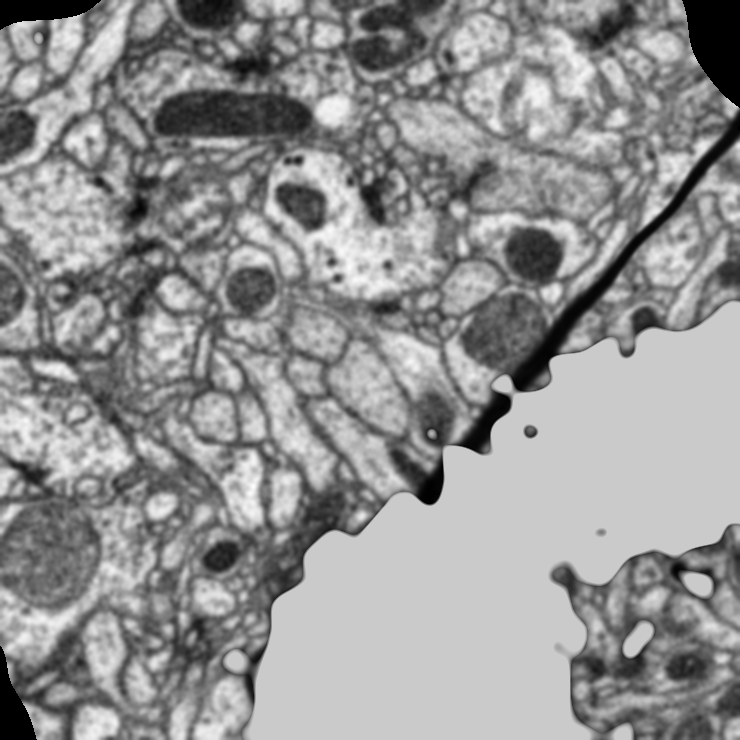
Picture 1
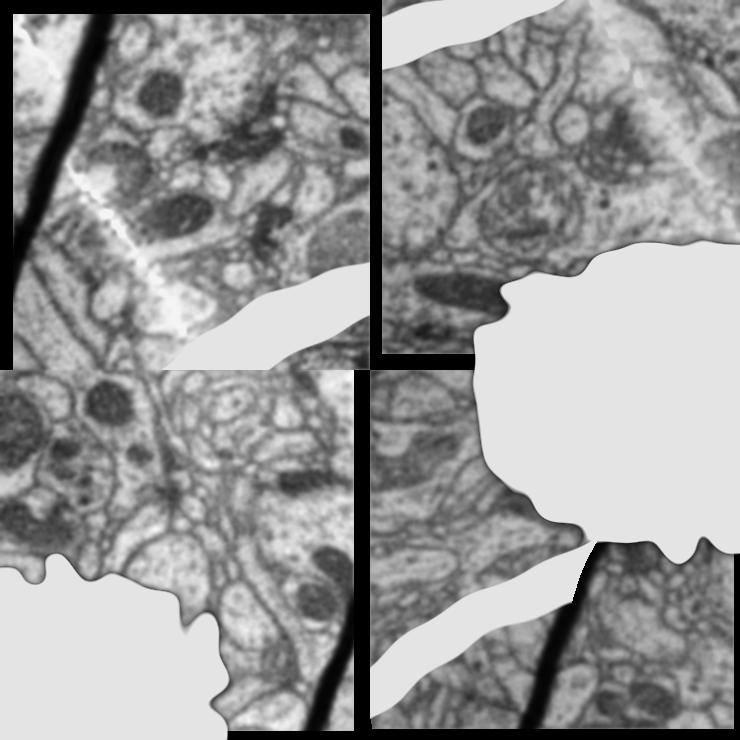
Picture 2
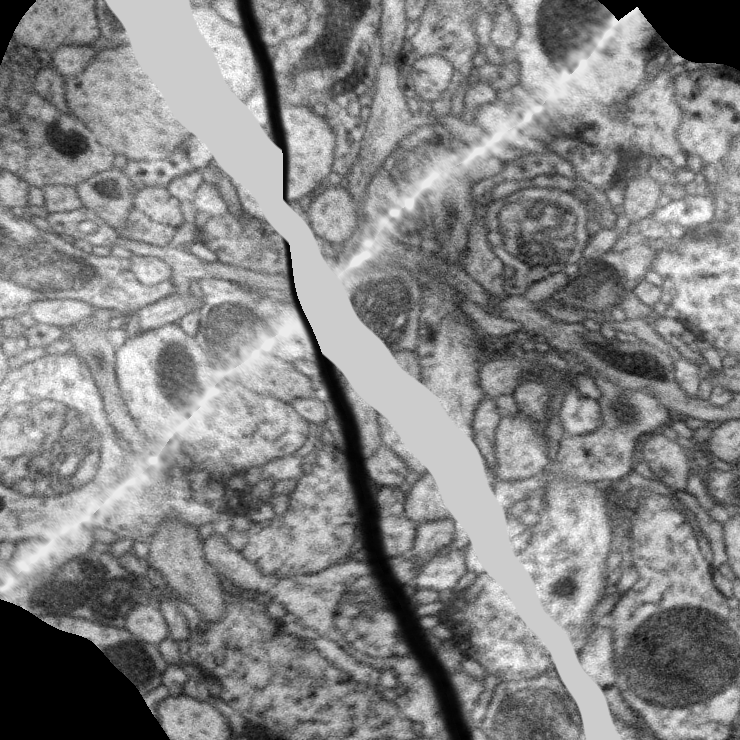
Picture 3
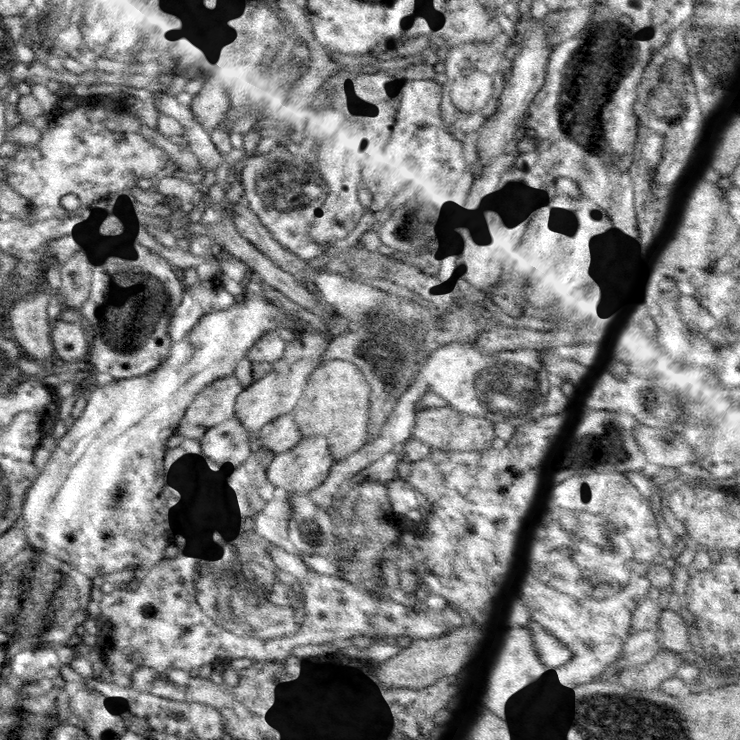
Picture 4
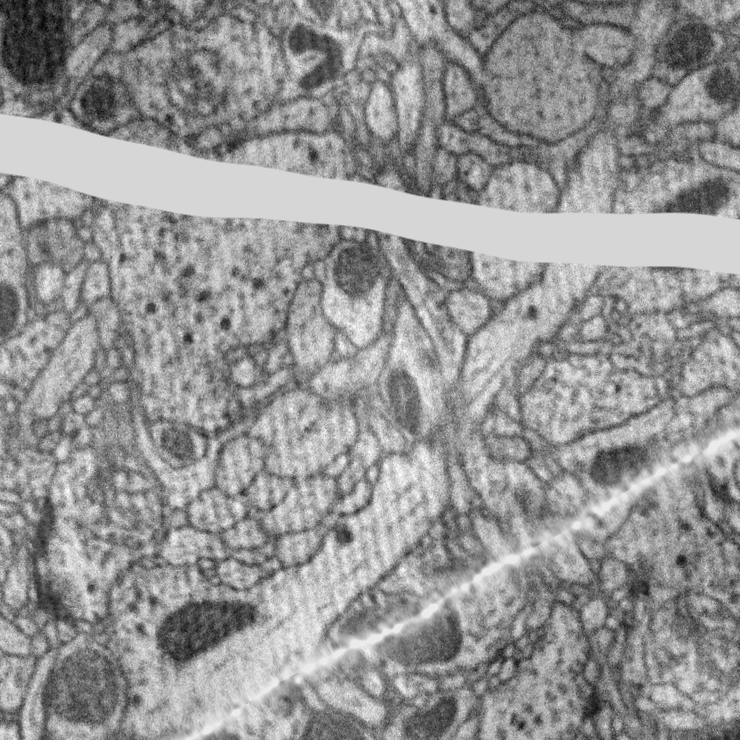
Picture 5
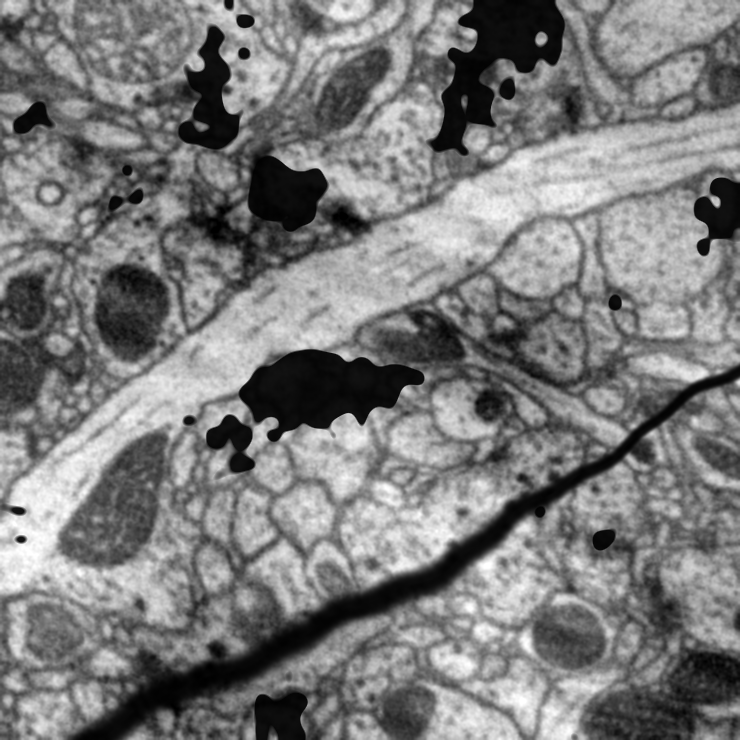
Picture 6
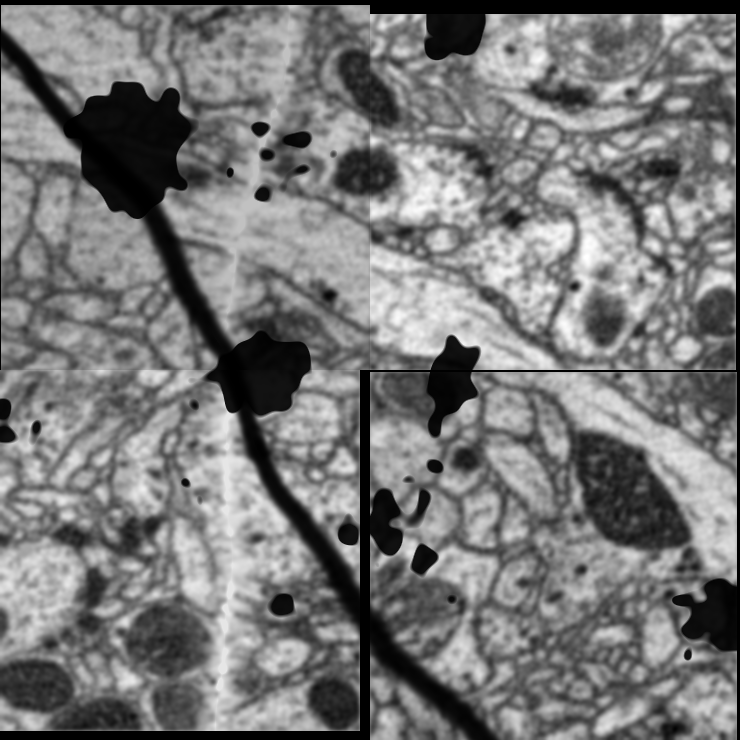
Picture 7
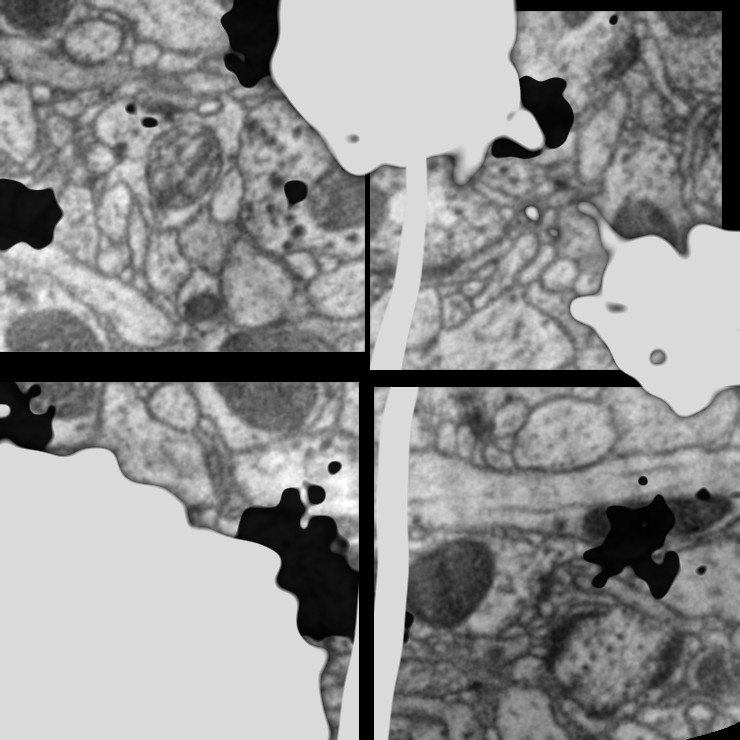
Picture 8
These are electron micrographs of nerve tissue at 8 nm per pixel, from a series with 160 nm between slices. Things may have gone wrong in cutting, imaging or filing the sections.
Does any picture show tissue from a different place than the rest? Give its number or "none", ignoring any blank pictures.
none

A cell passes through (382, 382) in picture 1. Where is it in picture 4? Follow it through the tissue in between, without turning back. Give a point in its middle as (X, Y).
(333, 405)

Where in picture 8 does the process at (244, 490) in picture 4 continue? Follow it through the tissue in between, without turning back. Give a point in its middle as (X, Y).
(164, 269)

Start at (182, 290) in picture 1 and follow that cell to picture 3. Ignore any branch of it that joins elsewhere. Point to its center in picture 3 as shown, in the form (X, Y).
(443, 573)

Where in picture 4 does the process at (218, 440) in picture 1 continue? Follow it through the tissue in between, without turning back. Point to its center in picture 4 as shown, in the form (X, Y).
(214, 403)

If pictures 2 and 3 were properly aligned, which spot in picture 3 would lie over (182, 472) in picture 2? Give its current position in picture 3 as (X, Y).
(359, 68)

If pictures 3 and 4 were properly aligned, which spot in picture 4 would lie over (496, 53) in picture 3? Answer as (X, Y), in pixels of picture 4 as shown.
(428, 38)

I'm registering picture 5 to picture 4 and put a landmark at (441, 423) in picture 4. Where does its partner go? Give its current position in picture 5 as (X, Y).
(313, 323)

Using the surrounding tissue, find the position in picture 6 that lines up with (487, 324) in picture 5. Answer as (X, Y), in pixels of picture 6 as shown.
(468, 267)

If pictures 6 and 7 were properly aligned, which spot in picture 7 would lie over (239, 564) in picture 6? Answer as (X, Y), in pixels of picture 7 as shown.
(493, 548)

